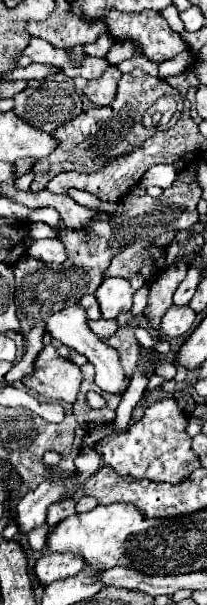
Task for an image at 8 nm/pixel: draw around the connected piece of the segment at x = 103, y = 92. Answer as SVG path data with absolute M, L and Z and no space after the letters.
M109 65L107 71L99 77L99 79L93 79L87 83L87 87L83 89L83 95L103 107L103 105L109 105L113 101L113 95L115 95L115 89L117 89L117 81L121 77L121 71L115 67L115 65Z

